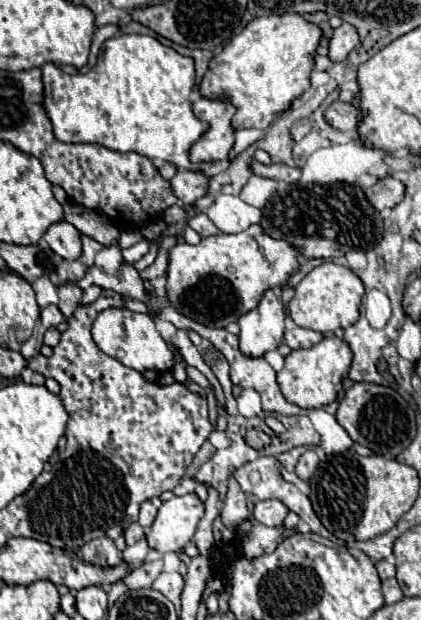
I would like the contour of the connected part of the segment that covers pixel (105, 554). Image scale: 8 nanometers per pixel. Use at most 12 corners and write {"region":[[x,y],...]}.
{"region":[[103,536],[81,548],[83,558],[99,568],[123,562],[113,540]]}

